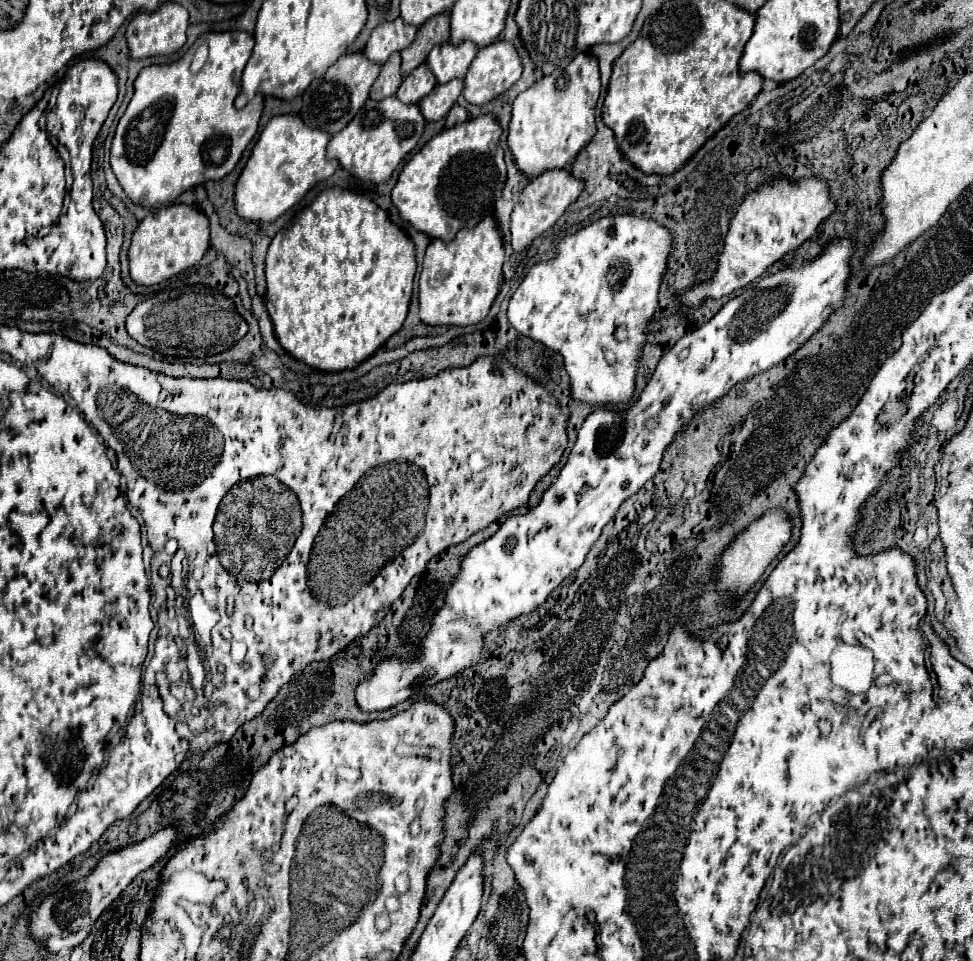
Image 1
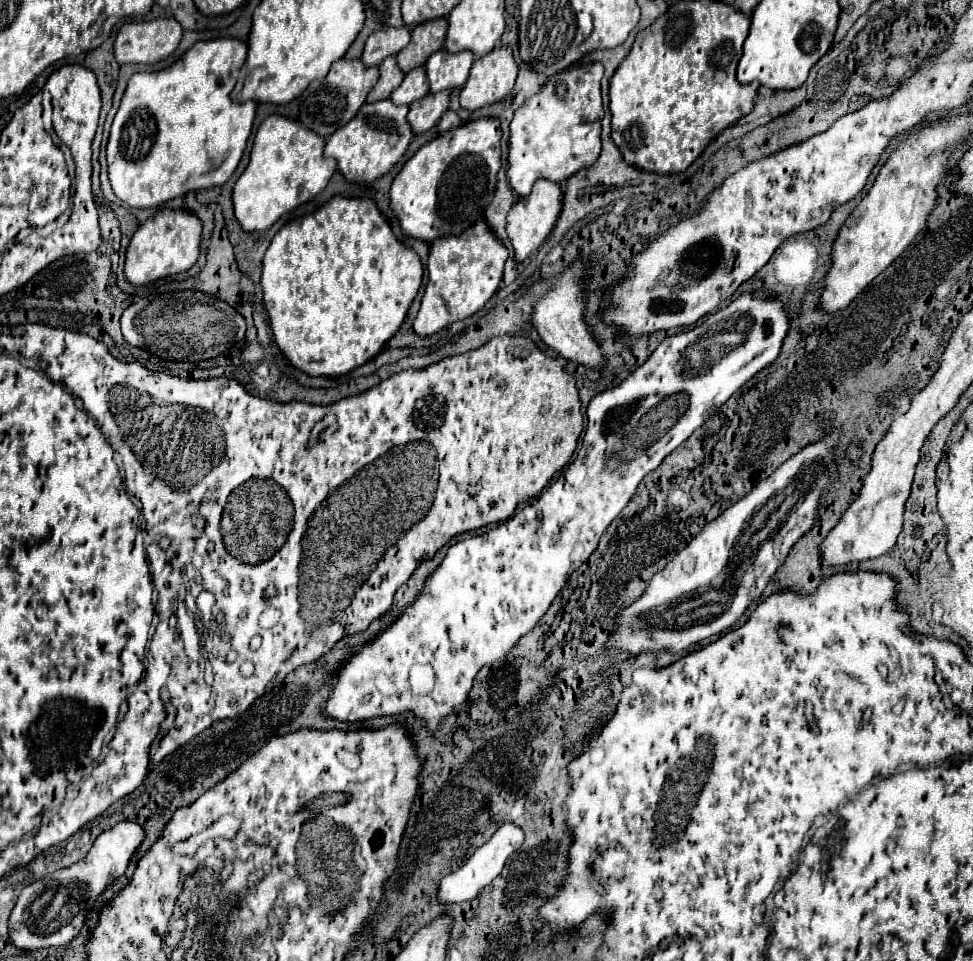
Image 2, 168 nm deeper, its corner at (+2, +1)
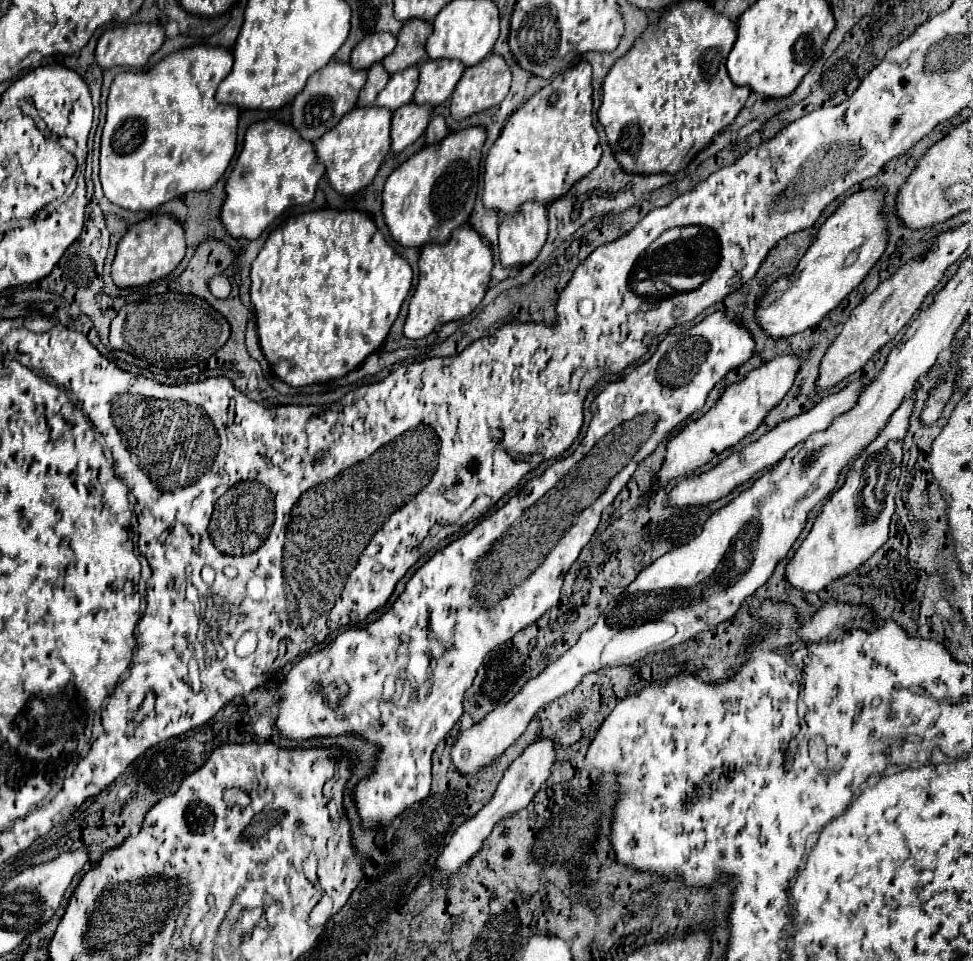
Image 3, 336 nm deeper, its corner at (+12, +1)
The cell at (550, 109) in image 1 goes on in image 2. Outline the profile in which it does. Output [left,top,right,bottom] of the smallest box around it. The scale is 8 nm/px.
[508,63,604,197]

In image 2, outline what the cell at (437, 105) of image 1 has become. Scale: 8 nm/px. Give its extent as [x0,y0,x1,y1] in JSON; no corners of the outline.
[410,89,450,133]

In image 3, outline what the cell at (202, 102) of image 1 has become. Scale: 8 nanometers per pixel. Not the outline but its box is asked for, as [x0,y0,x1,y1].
[100,47,236,211]

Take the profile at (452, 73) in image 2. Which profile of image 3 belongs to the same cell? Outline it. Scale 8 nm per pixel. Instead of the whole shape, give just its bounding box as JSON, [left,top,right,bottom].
[414,61,464,105]

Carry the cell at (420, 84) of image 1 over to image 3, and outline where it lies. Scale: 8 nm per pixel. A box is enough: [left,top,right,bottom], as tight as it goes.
[376,65,418,111]

